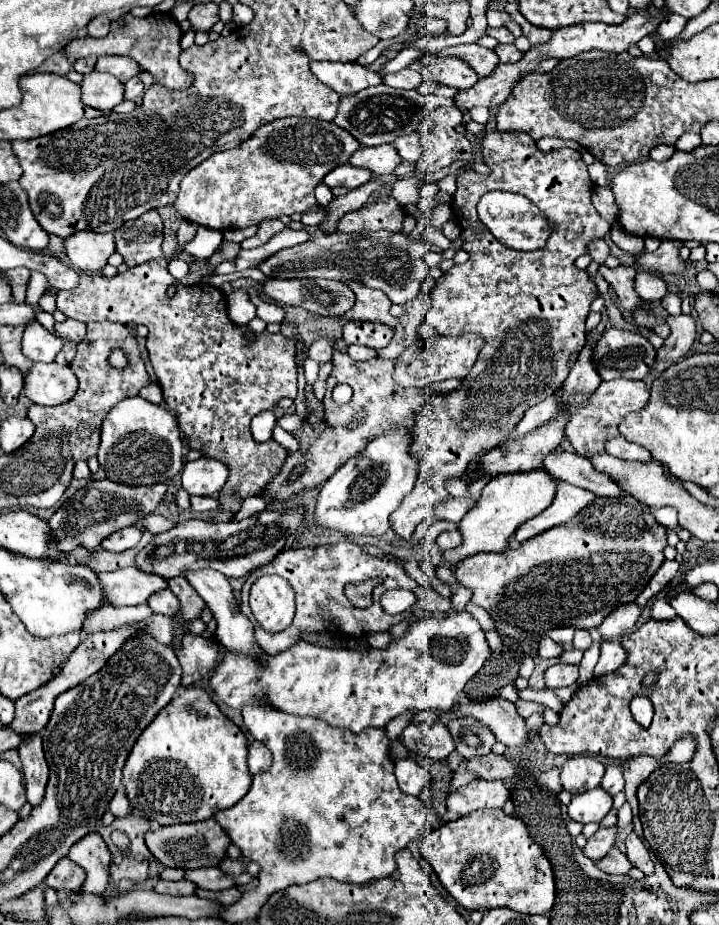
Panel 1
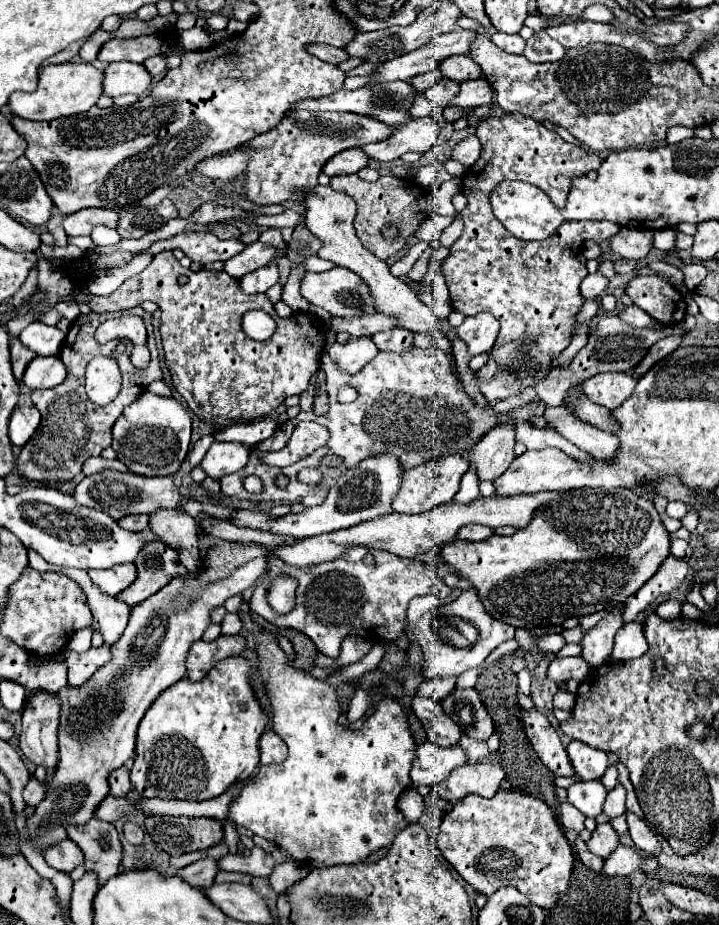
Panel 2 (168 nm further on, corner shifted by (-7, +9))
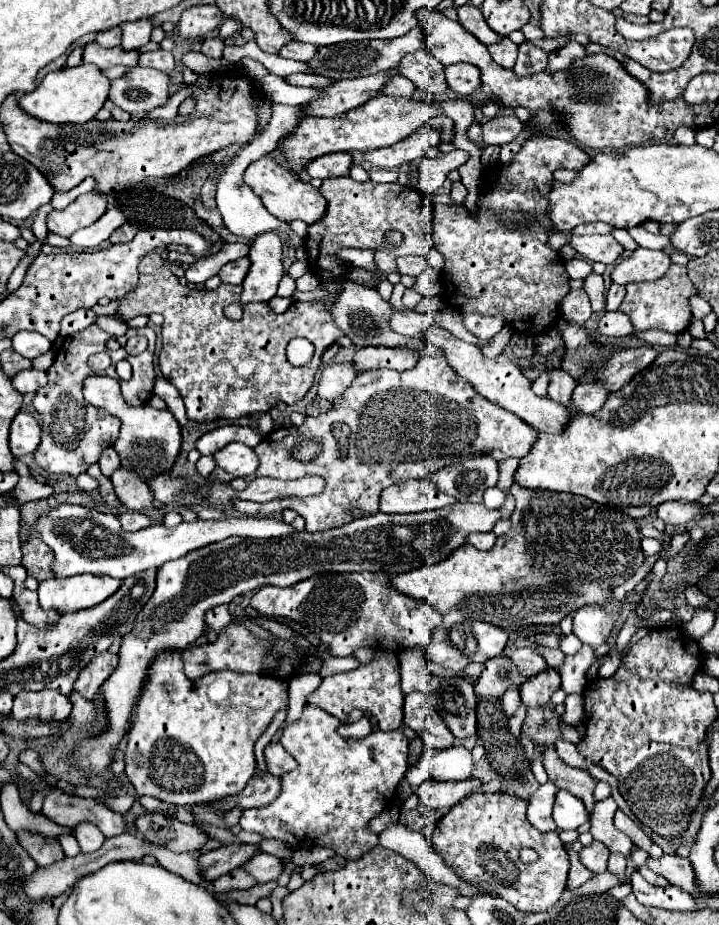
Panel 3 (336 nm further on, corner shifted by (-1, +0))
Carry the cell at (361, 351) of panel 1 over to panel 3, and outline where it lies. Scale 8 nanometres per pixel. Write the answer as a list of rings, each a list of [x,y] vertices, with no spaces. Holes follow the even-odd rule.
[[[331,363],[323,367],[317,397],[319,399],[335,399],[345,393],[345,389],[353,383],[357,371],[353,369],[353,363]]]

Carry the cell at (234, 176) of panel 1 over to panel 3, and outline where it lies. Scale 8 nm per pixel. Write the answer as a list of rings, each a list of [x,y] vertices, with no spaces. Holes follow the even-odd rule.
[[[379,93],[371,101],[365,101],[363,105],[343,113],[341,117],[321,119],[321,117],[307,117],[299,123],[295,135],[289,135],[283,141],[283,153],[287,155],[291,171],[297,175],[305,169],[305,165],[321,155],[333,153],[333,151],[371,151],[395,145],[397,141],[409,137],[415,129],[419,129],[423,123],[427,123],[435,115],[449,115],[455,123],[455,131],[465,137],[465,131],[473,123],[475,107],[467,99],[455,99],[455,101],[437,101],[435,103],[423,103],[415,101],[413,97],[391,97]]]

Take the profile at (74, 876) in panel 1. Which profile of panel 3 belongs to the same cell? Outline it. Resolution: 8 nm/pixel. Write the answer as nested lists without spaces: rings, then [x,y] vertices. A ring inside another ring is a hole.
[[[15,833],[19,845],[23,845],[23,849],[27,849],[27,853],[35,859],[35,863],[39,867],[47,867],[59,859],[65,857],[59,841],[55,837],[43,837],[39,833]]]

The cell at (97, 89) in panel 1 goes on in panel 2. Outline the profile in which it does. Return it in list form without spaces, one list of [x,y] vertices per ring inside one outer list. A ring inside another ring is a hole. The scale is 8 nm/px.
[[[113,62],[105,68],[103,78],[103,94],[117,98],[123,94],[137,94],[143,96],[151,88],[151,74],[145,70],[143,64],[133,62]]]

